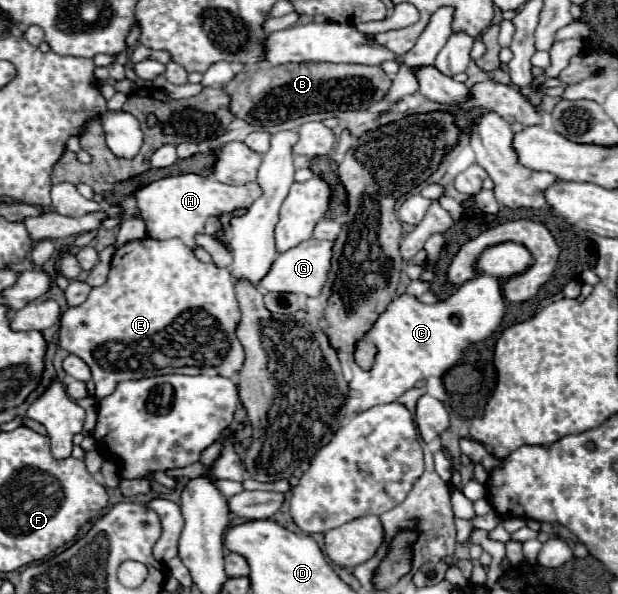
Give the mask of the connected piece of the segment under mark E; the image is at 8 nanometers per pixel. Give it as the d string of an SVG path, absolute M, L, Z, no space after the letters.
M141 238L141 240L133 240L125 246L119 246L113 254L111 260L111 270L107 276L107 282L103 286L91 288L89 298L75 308L69 308L61 314L59 318L59 346L63 350L67 350L69 354L79 356L91 370L91 380L95 382L95 396L109 396L115 390L115 384L119 384L119 380L139 380L139 378L149 378L149 376L161 376L161 374L207 374L207 376L225 376L225 378L233 378L239 368L243 366L243 346L239 344L237 336L235 336L235 320L239 320L239 310L235 304L235 290L231 284L233 276L227 268L221 268L213 262L201 262L195 258L193 248L185 246L179 238L169 238L169 240L155 240L155 238Z

